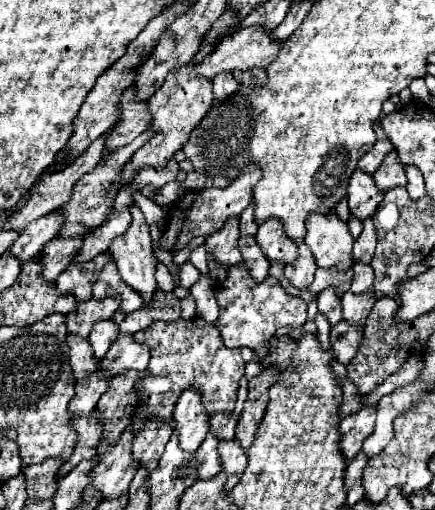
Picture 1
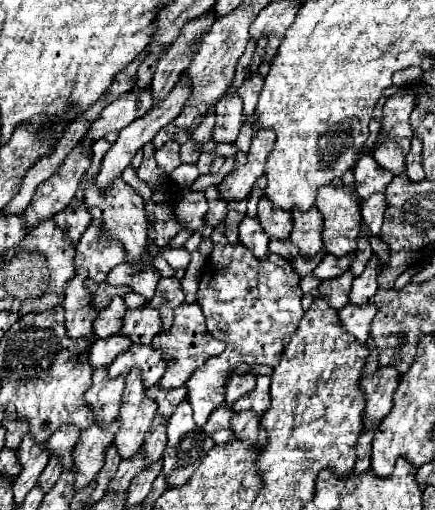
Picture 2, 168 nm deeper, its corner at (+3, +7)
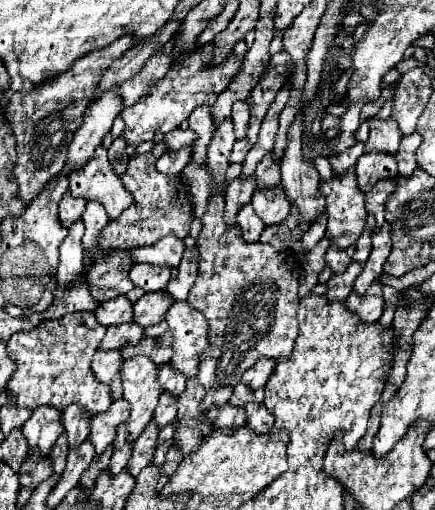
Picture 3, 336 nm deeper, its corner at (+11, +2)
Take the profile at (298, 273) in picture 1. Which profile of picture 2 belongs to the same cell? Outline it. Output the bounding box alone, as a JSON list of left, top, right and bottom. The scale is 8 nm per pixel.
[291,207,321,255]

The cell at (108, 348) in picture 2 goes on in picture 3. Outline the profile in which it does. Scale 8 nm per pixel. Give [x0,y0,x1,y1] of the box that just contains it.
[99,322,143,350]

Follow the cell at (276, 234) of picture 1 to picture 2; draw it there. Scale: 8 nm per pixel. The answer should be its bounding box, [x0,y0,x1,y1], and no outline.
[259,199,293,239]

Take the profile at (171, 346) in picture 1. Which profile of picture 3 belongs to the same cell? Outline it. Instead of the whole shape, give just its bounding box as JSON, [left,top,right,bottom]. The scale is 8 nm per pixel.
[157,302,209,378]

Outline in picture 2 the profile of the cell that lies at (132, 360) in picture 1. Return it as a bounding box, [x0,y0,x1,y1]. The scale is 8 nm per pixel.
[123,307,161,345]

